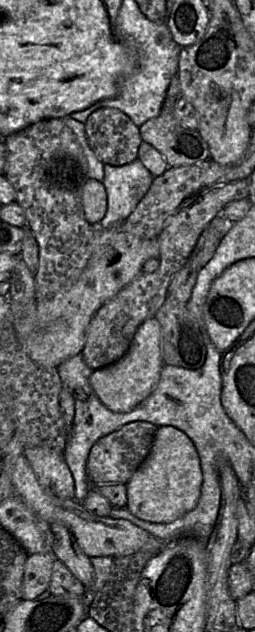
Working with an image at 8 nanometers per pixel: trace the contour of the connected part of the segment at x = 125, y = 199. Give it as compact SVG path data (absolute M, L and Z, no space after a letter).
M138 158L122 166L104 164L102 184L107 194L107 209L99 226L109 229L125 220L147 193L154 178Z

